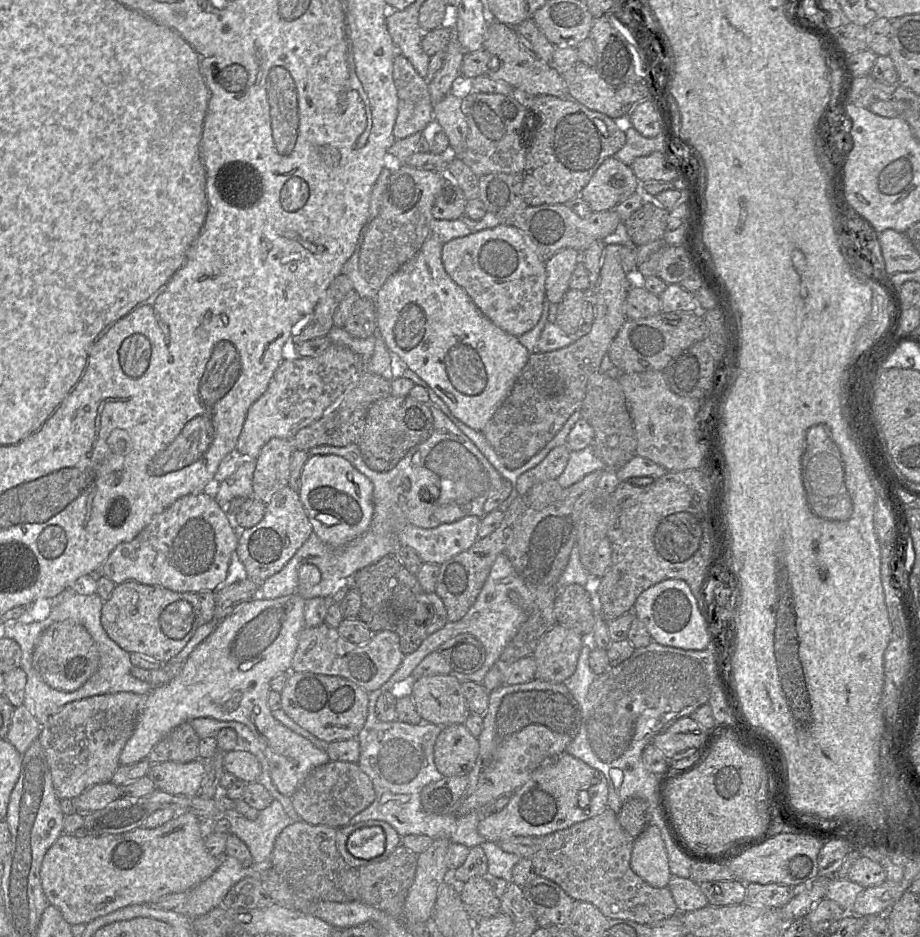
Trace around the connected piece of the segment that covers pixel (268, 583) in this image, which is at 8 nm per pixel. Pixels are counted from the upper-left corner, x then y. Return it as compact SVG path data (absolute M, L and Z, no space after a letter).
M432 401L425 403L430 408L434 417L433 432L423 443L413 447L399 463L388 472L371 470L362 458L358 444L346 447L321 445L311 448L308 453L314 455L339 455L348 460L357 470L364 474L373 483L374 515L369 529L358 538L339 547L331 547L323 542L314 532L300 547L295 555L277 573L267 578L260 584L258 596L260 598L274 599L281 596L298 593L299 568L304 564L313 564L321 573L321 580L302 597L307 600L313 597L330 598L334 587L341 579L351 579L360 569L371 565L389 554L395 554L398 549L396 532L407 524L421 528L435 528L443 523L455 522L465 516L485 515L484 504L486 500L500 487L503 480L499 472L488 461L478 447L437 407Z

